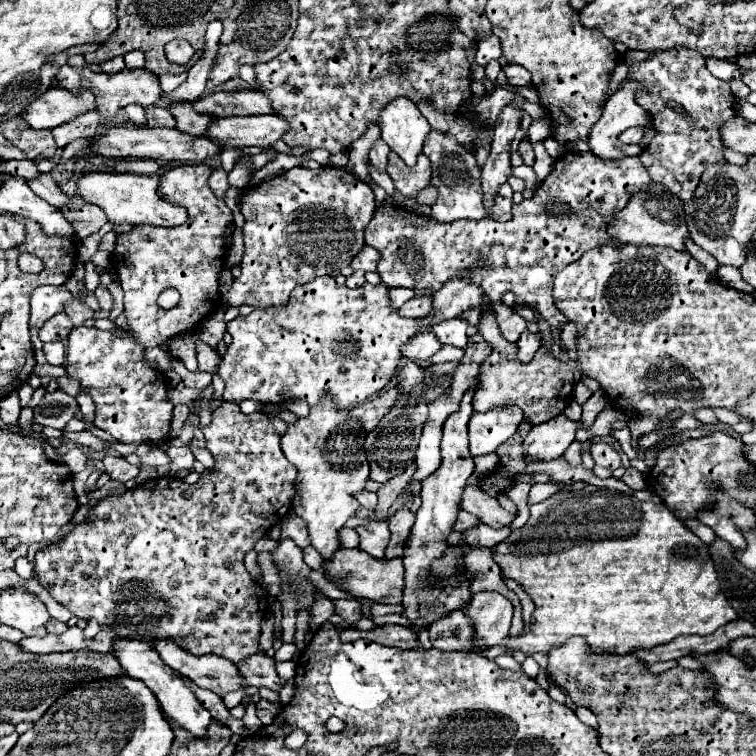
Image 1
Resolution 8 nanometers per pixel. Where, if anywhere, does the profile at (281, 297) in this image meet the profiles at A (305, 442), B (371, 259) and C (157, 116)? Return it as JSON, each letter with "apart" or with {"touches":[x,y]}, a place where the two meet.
{"A":"apart","B":{"touches":[356,255]},"C":"apart"}

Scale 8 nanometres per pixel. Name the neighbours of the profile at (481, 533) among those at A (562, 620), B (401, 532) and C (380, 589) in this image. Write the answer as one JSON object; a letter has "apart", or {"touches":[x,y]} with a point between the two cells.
{"A":{"touches":[506,538]},"B":"apart","C":"apart"}

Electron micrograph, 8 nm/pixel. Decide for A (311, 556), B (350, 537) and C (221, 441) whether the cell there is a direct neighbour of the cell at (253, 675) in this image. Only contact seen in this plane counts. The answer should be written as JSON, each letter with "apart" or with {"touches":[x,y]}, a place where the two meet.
{"A":"apart","B":"apart","C":{"touches":[246,657]}}

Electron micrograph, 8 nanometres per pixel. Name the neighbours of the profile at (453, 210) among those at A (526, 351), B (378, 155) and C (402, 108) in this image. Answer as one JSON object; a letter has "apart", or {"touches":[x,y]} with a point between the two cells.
{"A":"apart","B":"apart","C":{"touches":[424,140]}}

